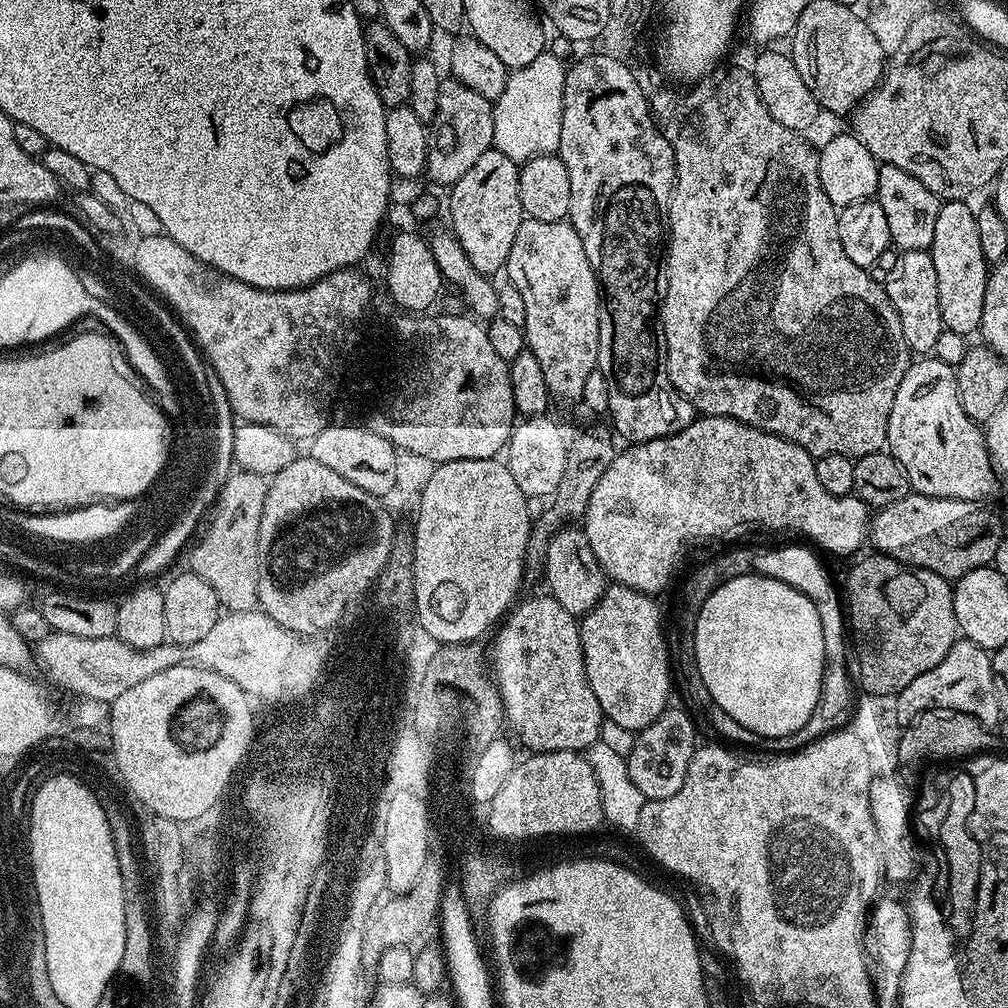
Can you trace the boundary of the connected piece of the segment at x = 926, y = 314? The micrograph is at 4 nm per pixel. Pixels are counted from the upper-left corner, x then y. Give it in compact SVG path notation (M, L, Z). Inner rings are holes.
M901 251L894 266L883 273L882 283L898 314L898 322L902 322L902 338L906 338L909 349L916 354L935 353L938 334L945 327L942 310L938 310L938 274L934 271L931 251Z

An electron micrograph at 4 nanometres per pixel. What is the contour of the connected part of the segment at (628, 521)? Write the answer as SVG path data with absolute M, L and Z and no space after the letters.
M701 415L699 418L694 418L690 422L690 426L686 426L674 434L653 440L632 442L624 447L628 448L621 447L610 462L610 466L606 466L606 474L602 474L602 478L598 478L598 486L594 486L594 494L590 494L588 508L582 517L582 531L586 534L586 538L590 542L590 550L594 550L594 558L598 558L605 577L609 581L627 588L633 588L655 597L656 592L662 591L667 586L668 579L672 576L672 567L676 564L676 555L679 554L683 544L688 544L691 540L708 540L711 536L724 536L727 532L734 531L739 524L761 524L764 528L785 528L788 532L801 532L805 536L801 536L805 541L811 542L817 549L823 550L825 553L827 553L826 551L833 552L836 556L848 556L851 552L858 551L868 540L870 509L867 504L861 502L854 494L851 496L829 494L822 486L822 482L818 482L815 459L806 450L802 450L802 446L781 436L752 428L749 424L743 424L734 418Z

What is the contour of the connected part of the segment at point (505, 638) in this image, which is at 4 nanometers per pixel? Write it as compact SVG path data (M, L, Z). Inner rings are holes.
M543 595L536 596L533 600L521 599L503 621L504 629L501 630L492 652L490 648L490 675L495 680L504 703L507 727L512 727L513 734L528 747L529 753L558 750L583 753L591 744L599 741L606 717L602 706L598 706L598 698L594 698L594 690L590 690L590 678L586 678L586 662L582 654L577 617L562 610L562 606L558 606L552 595Z

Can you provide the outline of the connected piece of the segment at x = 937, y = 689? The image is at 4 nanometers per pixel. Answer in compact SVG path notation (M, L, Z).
M960 638L954 646L950 646L950 654L934 666L934 670L926 670L926 674L918 674L910 686L896 693L894 697L894 716L901 725L907 726L923 712L929 712L931 708L949 708L958 710L962 714L970 714L983 728L995 729L997 717L987 716L984 711L988 704L979 700L979 696L985 696L990 705L998 702L998 694L994 686L994 670L992 669L992 657L982 646L974 642Z

